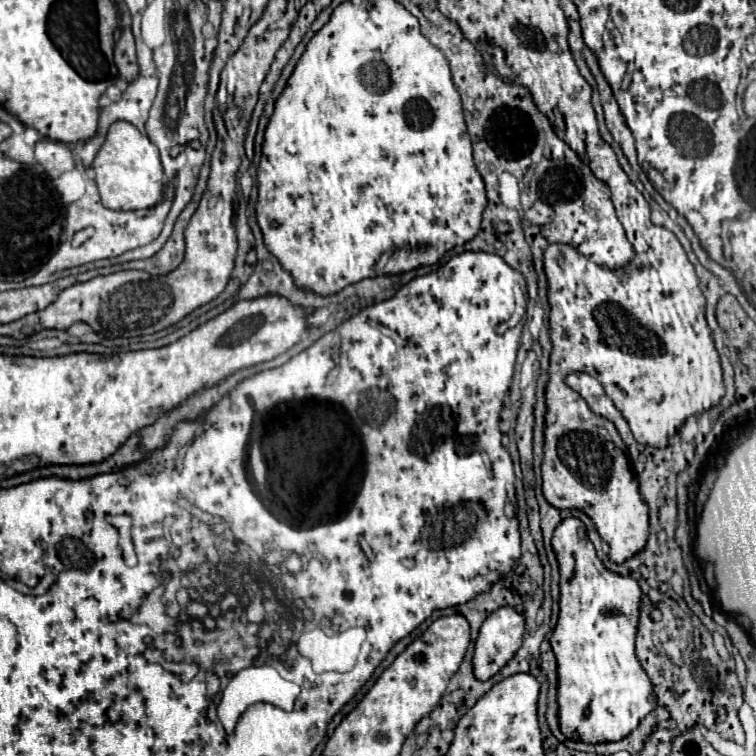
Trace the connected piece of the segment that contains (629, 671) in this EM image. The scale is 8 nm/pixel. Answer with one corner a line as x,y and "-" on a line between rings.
564,519
552,537
552,547
560,563
560,617
550,637
550,645
558,659
558,705
560,705
560,729
568,739
584,743
608,743
620,741
630,735
638,723
656,709
656,697
652,683
642,669
636,651
636,631
642,589
636,579
622,577
608,571
596,557
596,549
586,535
586,527
580,519

